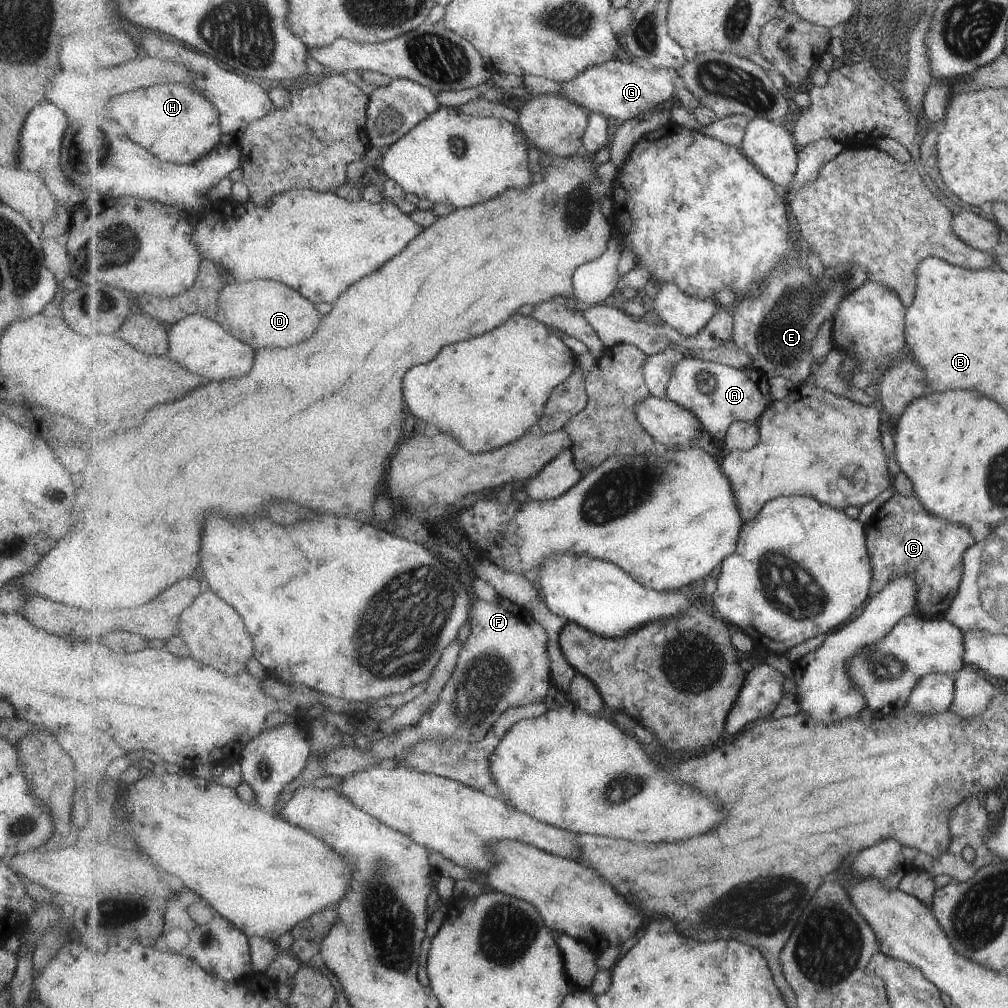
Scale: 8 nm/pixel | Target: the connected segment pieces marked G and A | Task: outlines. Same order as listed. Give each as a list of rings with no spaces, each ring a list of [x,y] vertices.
[[[617,59],[591,67],[583,72],[583,76],[560,84],[561,90],[558,94],[575,101],[585,110],[627,122],[647,110],[653,111],[673,104],[676,92],[673,80],[677,76],[679,71],[675,69],[649,68],[635,60],[628,63]]]
[[[685,357],[675,369],[668,384],[668,397],[695,413],[703,426],[721,444],[733,423],[747,421],[758,424],[773,401],[768,392],[767,374],[752,367],[738,369],[730,365]]]

